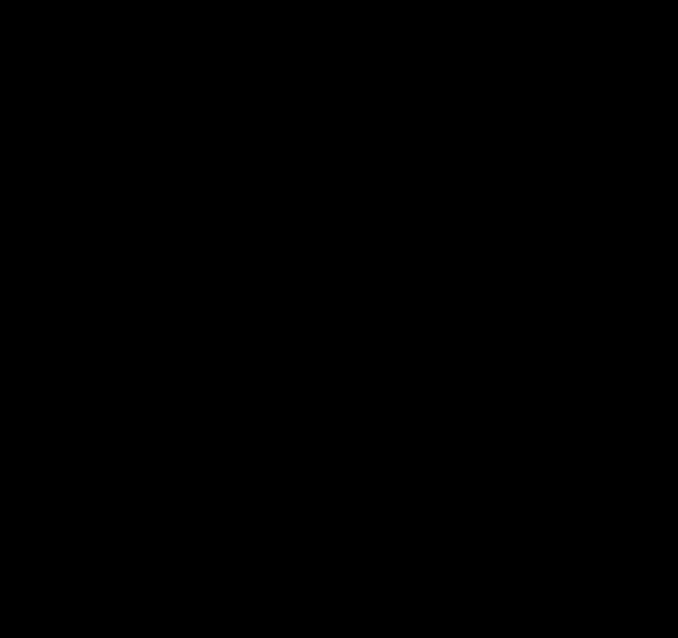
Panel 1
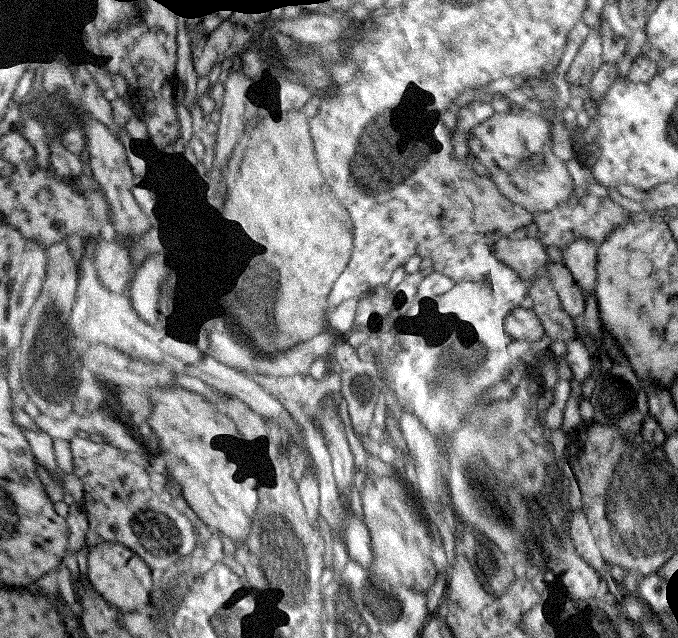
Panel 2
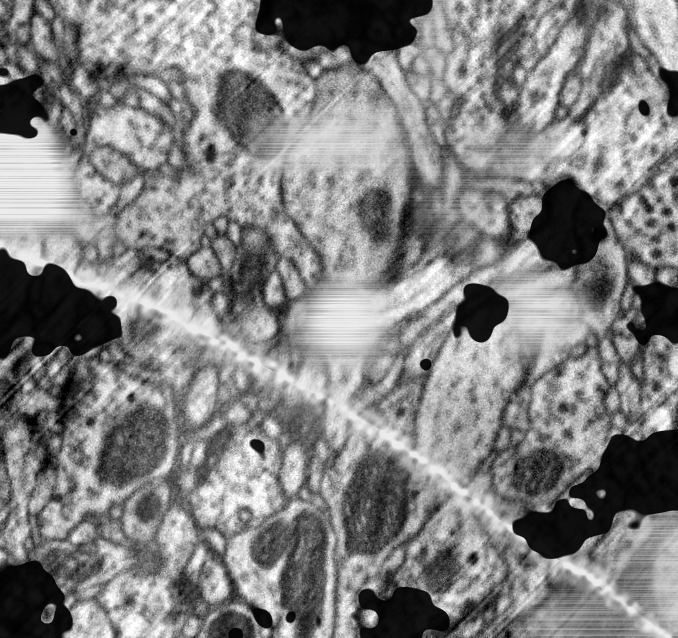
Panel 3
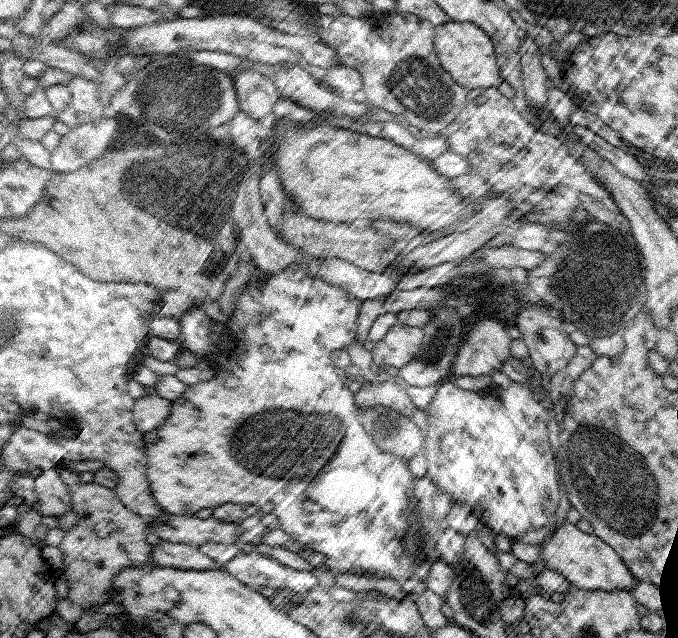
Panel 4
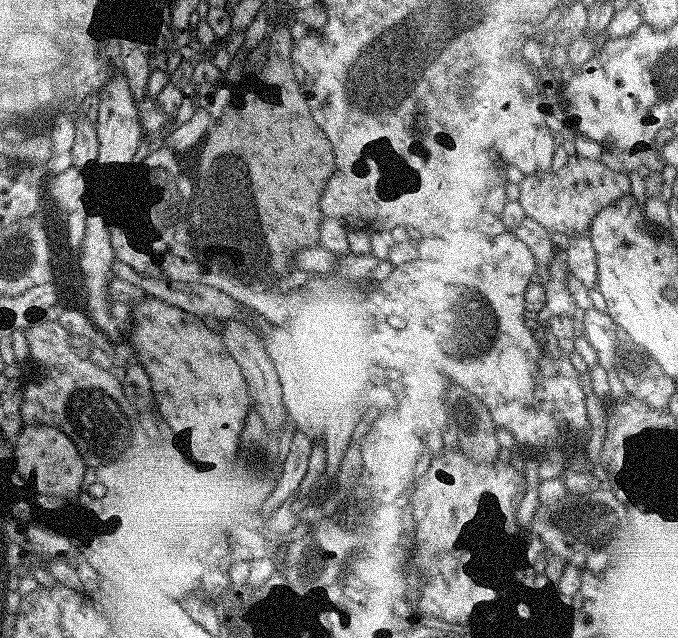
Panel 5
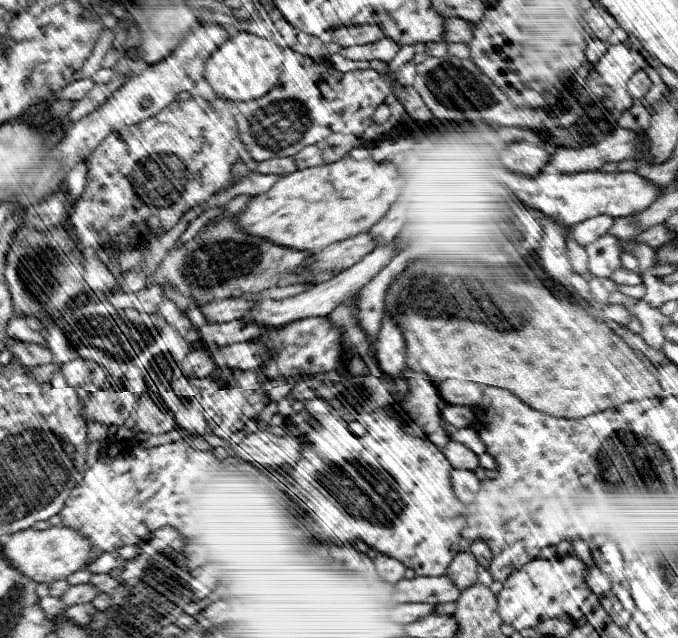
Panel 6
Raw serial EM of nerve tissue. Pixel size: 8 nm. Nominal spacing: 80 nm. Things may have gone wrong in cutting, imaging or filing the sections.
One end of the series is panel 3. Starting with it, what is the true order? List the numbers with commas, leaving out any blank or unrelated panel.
3, 2, 6, 5, 4

